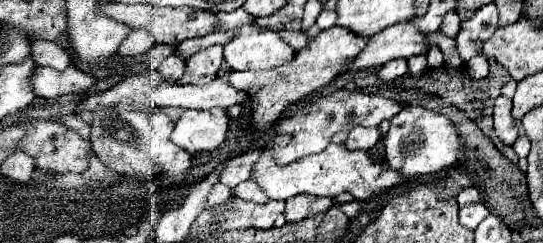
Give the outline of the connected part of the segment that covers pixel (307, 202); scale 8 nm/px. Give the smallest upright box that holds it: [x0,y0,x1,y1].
[286,195,332,223]

